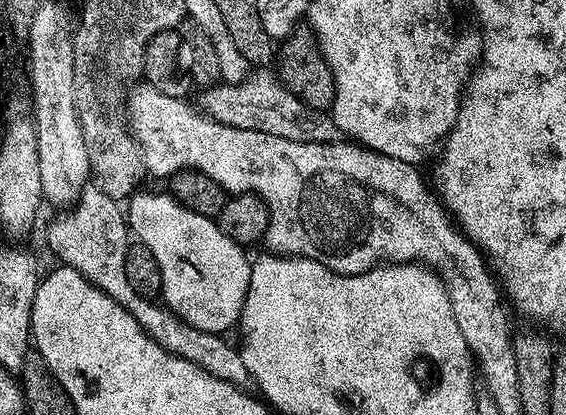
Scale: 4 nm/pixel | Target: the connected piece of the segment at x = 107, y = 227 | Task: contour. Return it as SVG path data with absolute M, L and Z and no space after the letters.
M88 190L83 193L81 200L74 208L59 216L62 217L59 220L52 221L50 224L50 248L62 259L59 261L65 267L74 268L84 279L95 284L104 294L108 294L108 298L115 300L132 318L136 318L139 326L171 356L179 356L182 360L192 362L196 366L208 370L208 374L212 374L229 384L246 386L246 384L251 383L248 366L244 366L241 351L235 345L233 348L226 341L227 337L225 335L217 332L196 330L187 324L183 324L169 308L153 300L146 300L140 294L136 294L136 290L132 290L132 285L128 283L128 274L124 274L124 258L128 247L128 239L126 240L126 236L128 237L128 216L119 201L113 200L101 190Z

